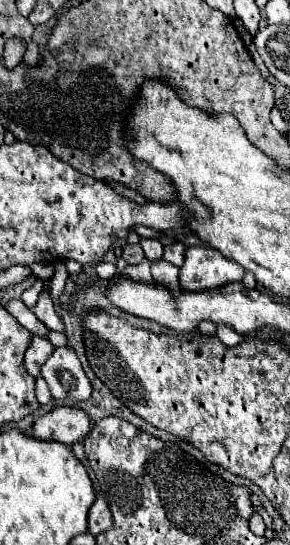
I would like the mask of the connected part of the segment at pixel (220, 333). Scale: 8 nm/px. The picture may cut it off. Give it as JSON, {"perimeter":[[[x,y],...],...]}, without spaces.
{"perimeter":[[[217,325],[217,337],[227,347],[235,347],[235,345],[239,345],[243,341],[243,335],[239,335],[237,331],[233,331],[233,329],[225,327],[225,325]]]}

